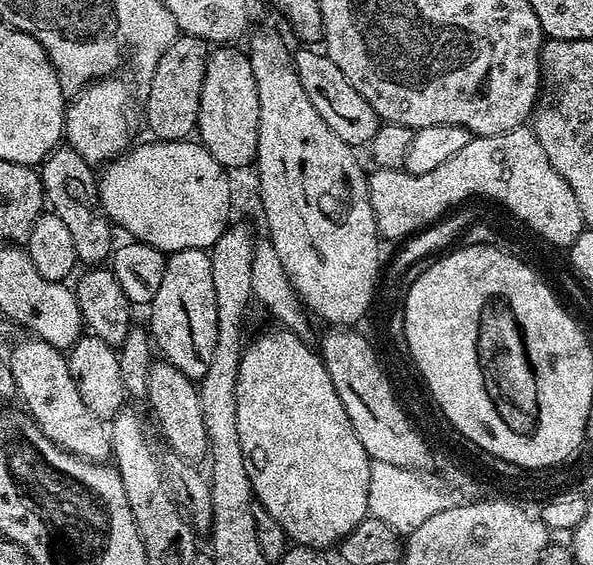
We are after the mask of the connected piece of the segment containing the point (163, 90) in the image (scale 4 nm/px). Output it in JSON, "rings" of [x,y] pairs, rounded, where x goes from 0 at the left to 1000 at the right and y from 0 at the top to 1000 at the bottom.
{"rings":[[[304,62],[290,80],[282,81],[278,97],[265,112],[261,127],[253,131],[255,159],[248,165],[248,221],[255,227],[253,241],[270,250],[312,250],[331,234],[339,189],[339,154],[346,147],[346,119],[352,99],[351,74],[337,65]]]}

